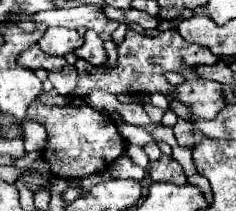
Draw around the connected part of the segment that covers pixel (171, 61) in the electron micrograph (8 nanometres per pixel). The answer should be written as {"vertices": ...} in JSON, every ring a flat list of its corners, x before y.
{"vertices":[[127,31,125,35,125,41,117,45,117,53,119,53,119,59,117,59,117,65,111,67,109,63,103,63,101,66,93,66,85,60,79,58,75,63,75,68,78,73,78,84,73,91,75,97,85,97,89,95,91,91,95,89,101,89,101,91,107,91,107,93,113,93,113,95,119,95,119,93,129,93,129,95,143,95,143,93,163,93,169,97,171,101,171,111,181,117,181,119,189,119,189,111,183,103,177,103,171,93,175,91,173,85,169,85,163,77,163,73,167,71,177,71,177,73,183,73,185,79,193,79,191,74,185,74,191,69,195,69,197,65,201,63,217,63,219,57,213,55,207,47,201,47,201,45,195,45,195,43,187,43,177,31,161,31,159,35,155,37,145,37,145,35,139,35,135,31]]}

